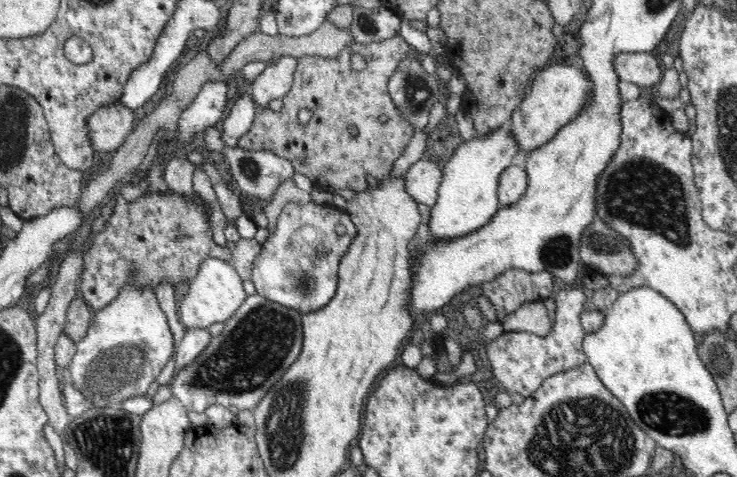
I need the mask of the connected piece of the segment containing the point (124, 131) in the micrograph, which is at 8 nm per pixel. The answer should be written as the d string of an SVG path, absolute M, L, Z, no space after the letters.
M122 102L96 110L96 114L88 118L88 140L92 150L100 156L120 150L136 126L134 114L136 112Z

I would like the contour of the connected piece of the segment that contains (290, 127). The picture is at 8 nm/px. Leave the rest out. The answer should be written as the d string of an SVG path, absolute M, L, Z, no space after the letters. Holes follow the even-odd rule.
M398 34L382 42L350 44L336 60L326 60L320 56L300 58L294 72L292 90L282 98L284 100L282 112L260 110L260 106L256 106L254 124L248 130L248 134L240 138L238 148L252 150L252 152L264 150L280 158L286 158L288 162L292 162L298 174L308 176L312 184L322 190L328 190L328 188L354 190L354 192L372 190L372 186L378 186L378 182L388 178L394 162L404 154L414 134L412 132L408 134L408 130L396 132L398 126L382 128L384 124L378 122L380 116L386 116L388 122L394 122L400 126L406 126L406 124L402 122L402 118L396 118L390 92L378 94L376 90L364 90L364 82L374 82L376 78L382 80L384 76L392 76L398 68L392 68L390 58L394 58L400 64L412 52L414 52L414 46L408 46L406 40ZM352 54L362 56L368 64L374 64L374 60L380 56L388 58L388 62L384 62L380 68L368 66L358 72L352 66ZM300 110L312 112L310 126L302 126L298 122Z

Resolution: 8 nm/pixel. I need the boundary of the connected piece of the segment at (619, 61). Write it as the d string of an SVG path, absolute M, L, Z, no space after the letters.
M618 54L612 64L620 82L630 82L640 88L654 88L664 74L664 66L656 60L656 54Z

